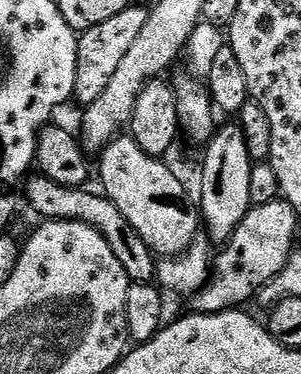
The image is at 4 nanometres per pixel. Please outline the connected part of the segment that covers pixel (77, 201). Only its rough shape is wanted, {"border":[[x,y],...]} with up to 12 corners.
{"border":[[31,173],[27,203],[43,221],[97,229],[127,278],[150,283],[157,256],[98,190]]}

